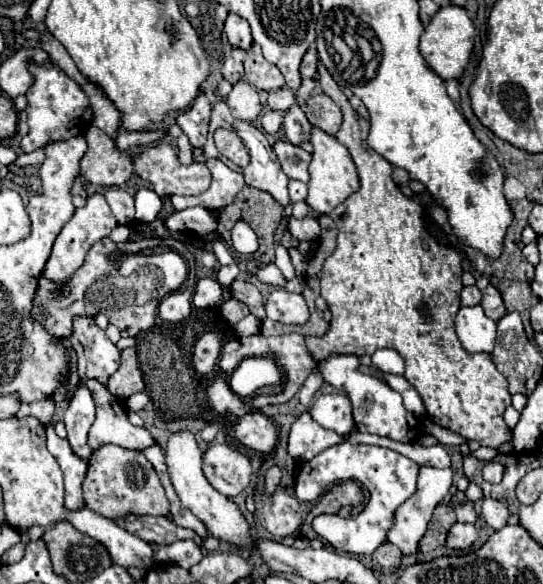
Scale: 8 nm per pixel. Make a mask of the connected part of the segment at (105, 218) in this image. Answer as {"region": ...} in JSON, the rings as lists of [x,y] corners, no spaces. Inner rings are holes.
{"region":[[[93,194],[87,198],[87,204],[79,210],[75,210],[73,218],[63,226],[63,230],[59,232],[55,244],[53,244],[53,252],[47,260],[47,266],[43,270],[43,276],[47,276],[49,280],[55,280],[59,284],[63,284],[65,280],[69,280],[73,276],[73,272],[83,264],[87,250],[101,238],[109,236],[111,230],[117,226],[117,220],[113,216],[113,212],[109,210],[109,204],[105,200],[103,194]]]}

